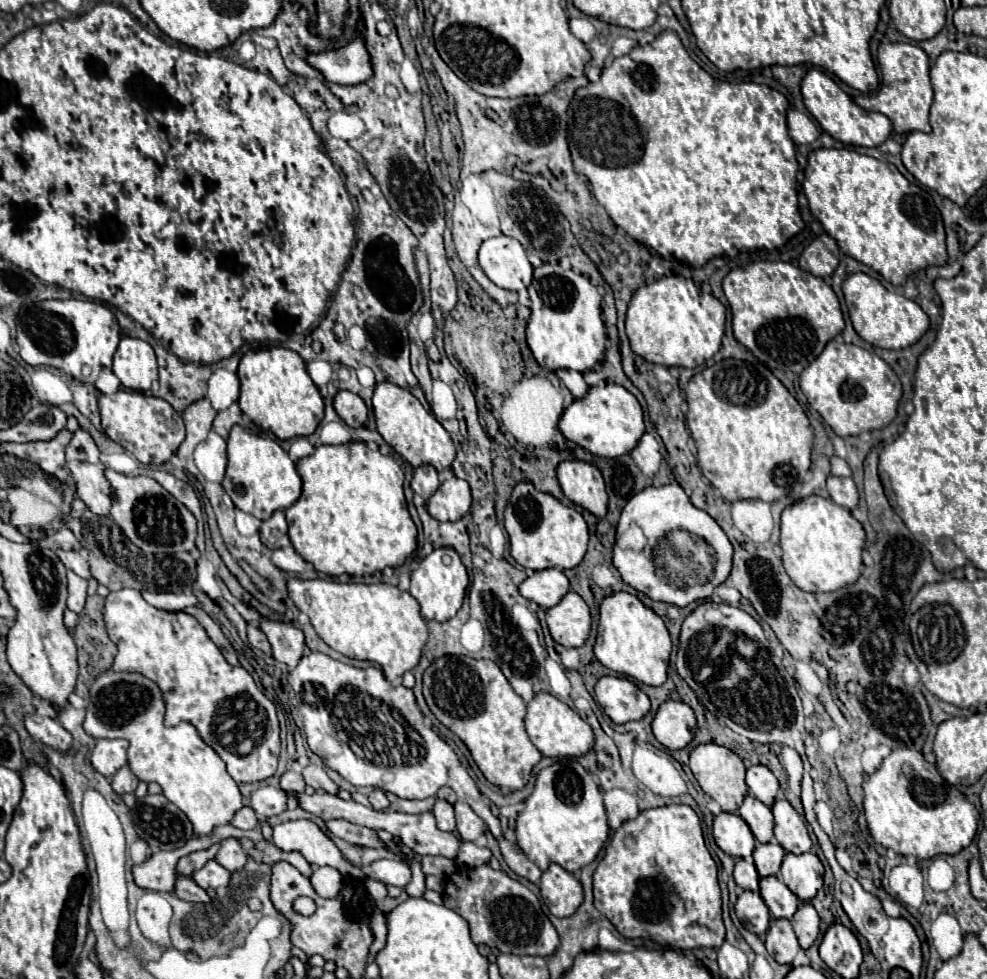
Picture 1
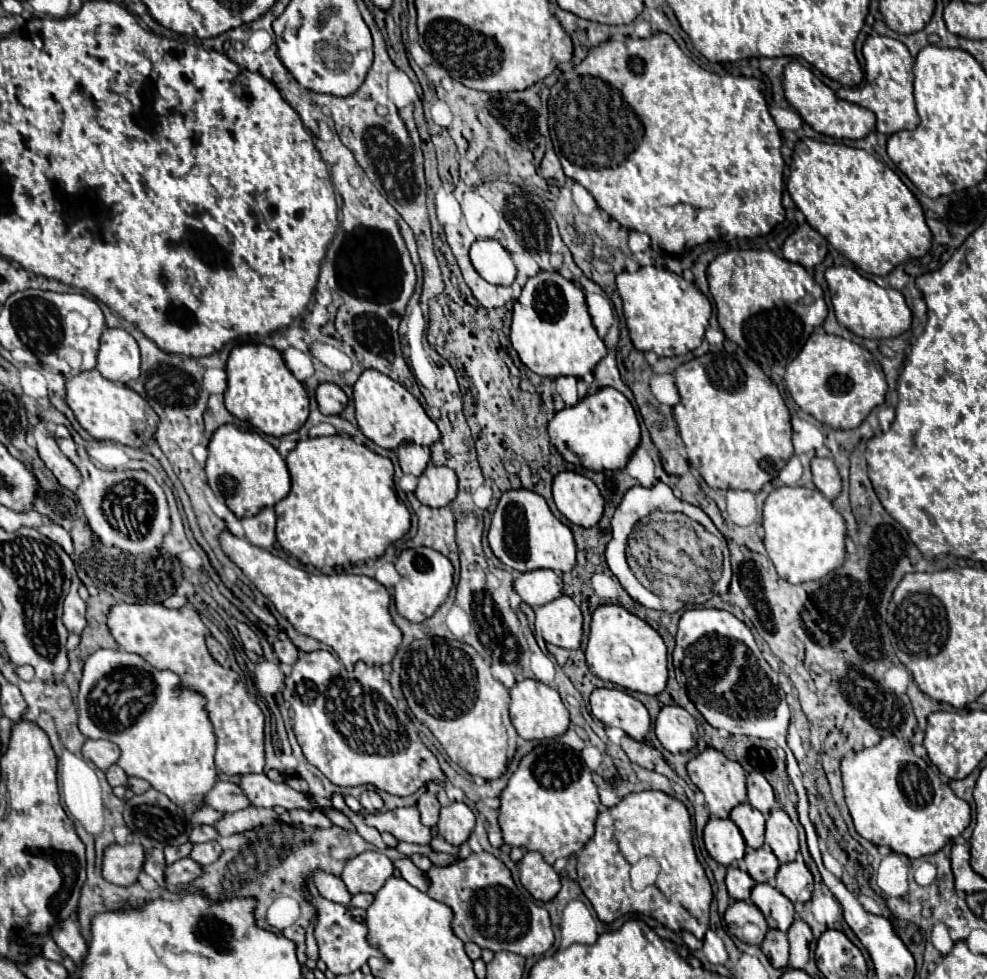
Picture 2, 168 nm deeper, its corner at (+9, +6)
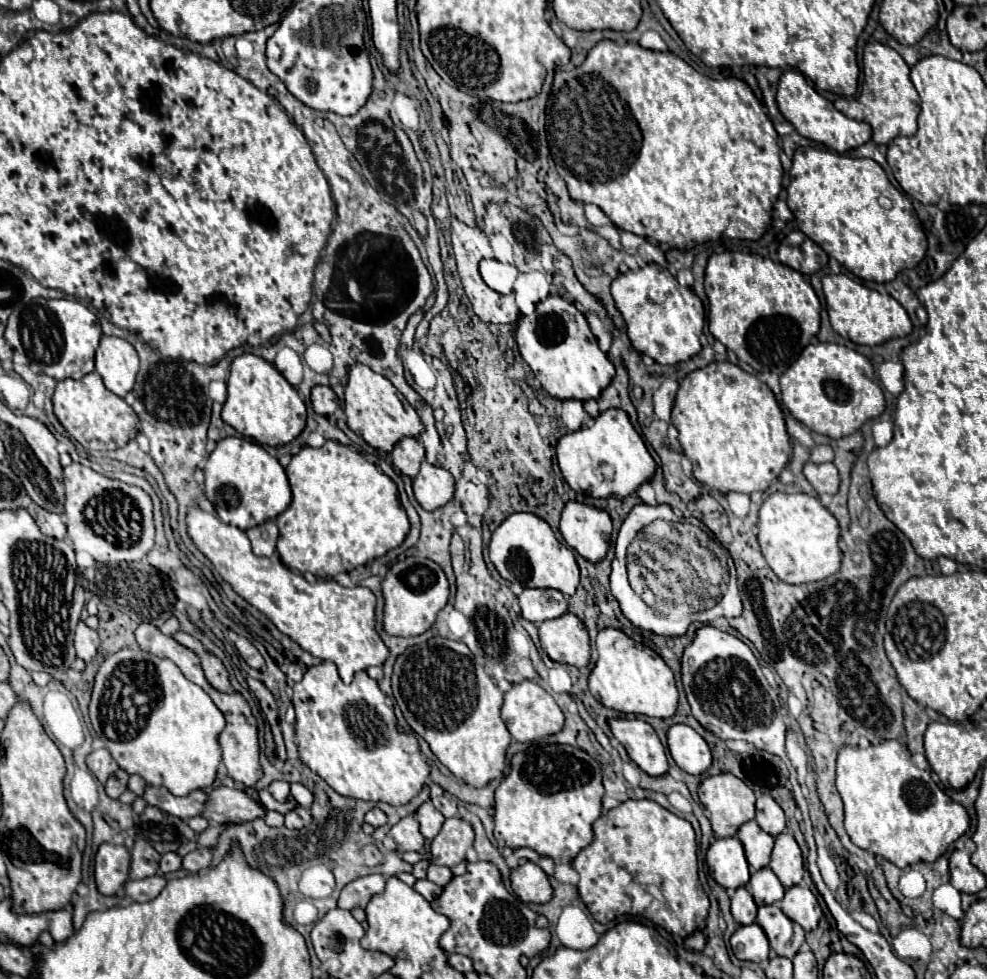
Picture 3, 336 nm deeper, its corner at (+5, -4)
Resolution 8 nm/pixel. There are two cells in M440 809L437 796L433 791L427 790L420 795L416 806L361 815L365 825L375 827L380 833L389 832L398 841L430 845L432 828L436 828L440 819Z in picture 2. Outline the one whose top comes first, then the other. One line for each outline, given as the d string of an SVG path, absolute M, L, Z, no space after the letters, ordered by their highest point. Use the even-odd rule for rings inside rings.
M427 790L420 795L418 803L420 819L423 826L436 828L440 819L441 805L437 801L437 796L431 790Z
M417 806L400 807L377 811L376 813L361 813L363 822L369 827L375 827L378 832L389 832L398 841L409 844L430 845L432 828L423 826Z

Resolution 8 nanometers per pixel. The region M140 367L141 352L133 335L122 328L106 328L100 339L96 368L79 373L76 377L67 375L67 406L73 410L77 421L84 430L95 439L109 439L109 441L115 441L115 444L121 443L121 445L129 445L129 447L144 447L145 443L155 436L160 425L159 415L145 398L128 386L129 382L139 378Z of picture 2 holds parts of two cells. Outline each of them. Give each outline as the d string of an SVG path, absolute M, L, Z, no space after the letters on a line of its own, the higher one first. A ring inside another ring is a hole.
M106 328L100 339L96 369L109 381L128 384L140 375L141 352L133 335L122 328Z
M96 368L66 378L67 406L73 410L77 421L95 439L109 439L115 444L144 447L153 439L160 425L159 415L145 398L130 389L128 384L105 379Z

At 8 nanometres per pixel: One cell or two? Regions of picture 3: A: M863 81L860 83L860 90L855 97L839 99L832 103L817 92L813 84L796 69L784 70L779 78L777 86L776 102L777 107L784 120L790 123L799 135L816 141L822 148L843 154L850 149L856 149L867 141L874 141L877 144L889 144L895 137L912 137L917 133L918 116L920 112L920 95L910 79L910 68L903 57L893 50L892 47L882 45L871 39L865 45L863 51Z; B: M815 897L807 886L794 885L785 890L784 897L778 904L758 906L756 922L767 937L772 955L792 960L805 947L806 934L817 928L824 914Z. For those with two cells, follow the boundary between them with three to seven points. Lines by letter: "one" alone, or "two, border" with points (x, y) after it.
A: two, border (834, 103), (833, 105), (837, 109), (850, 118), (866, 122), (871, 129), (871, 139)
B: two, border (778, 904), (791, 919), (806, 933)

